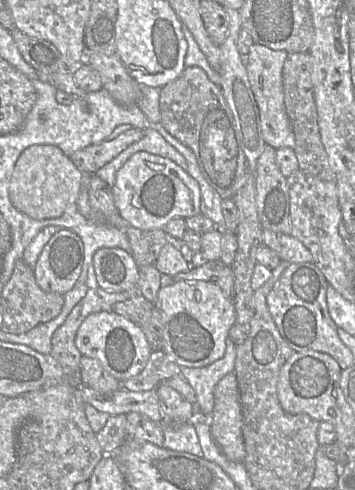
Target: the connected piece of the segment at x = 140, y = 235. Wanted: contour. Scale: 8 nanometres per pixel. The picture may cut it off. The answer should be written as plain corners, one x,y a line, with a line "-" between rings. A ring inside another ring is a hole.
126,226
124,232
130,244
130,254
138,268
153,265
167,243
164,229
141,230

